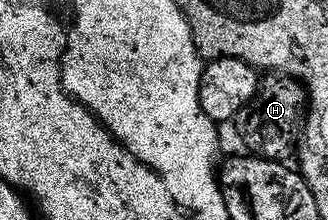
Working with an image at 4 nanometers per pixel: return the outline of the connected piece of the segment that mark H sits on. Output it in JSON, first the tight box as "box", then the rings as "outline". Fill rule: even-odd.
{"box":[235,72,306,160],"outline":[[[276,72],[266,73],[258,81],[251,100],[239,108],[235,119],[237,134],[250,155],[274,160],[288,159],[288,154],[290,157],[297,149],[306,109],[305,88],[296,78],[286,78]]]}

